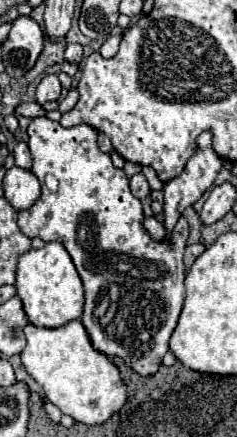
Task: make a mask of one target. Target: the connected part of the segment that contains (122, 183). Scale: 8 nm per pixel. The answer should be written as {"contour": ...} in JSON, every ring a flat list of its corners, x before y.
{"contour":[[36,117,28,125,28,147,34,159,32,173,40,179,40,197,32,207,18,211,18,225,26,237,40,237,42,241,58,241,70,253,80,279,84,283,86,305,82,323,90,333,92,345,108,357,122,357,128,367,140,375,154,375,162,357,168,351,168,341,176,329,178,315,184,303,184,263,182,255,190,235,186,217,180,217,172,243,156,243,142,227,144,213,140,201,130,193,128,177,122,169,116,169,108,153,102,153,96,145,98,131,90,125,62,127,46,117]]}

